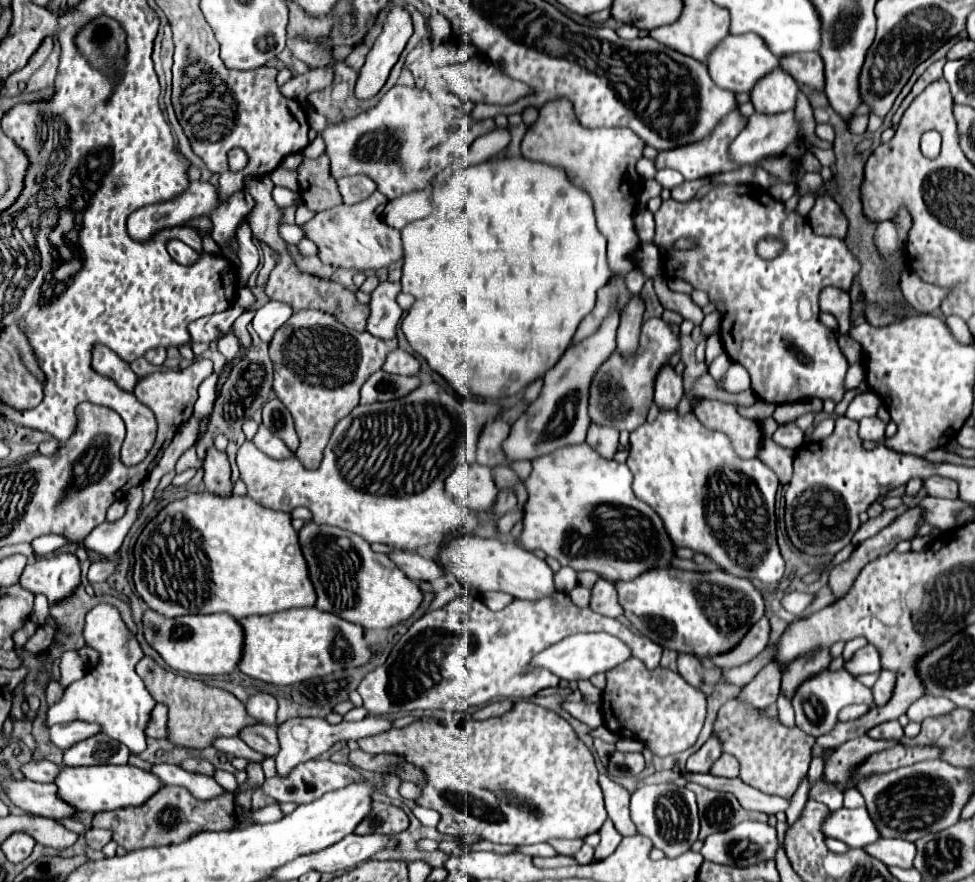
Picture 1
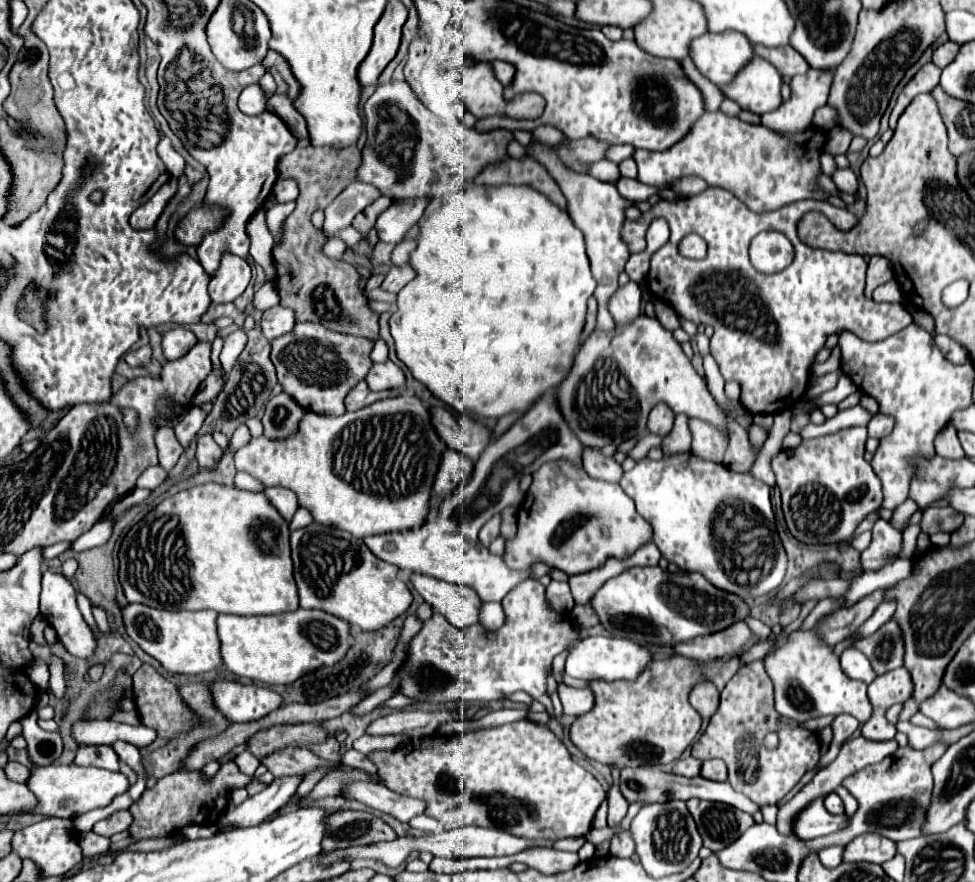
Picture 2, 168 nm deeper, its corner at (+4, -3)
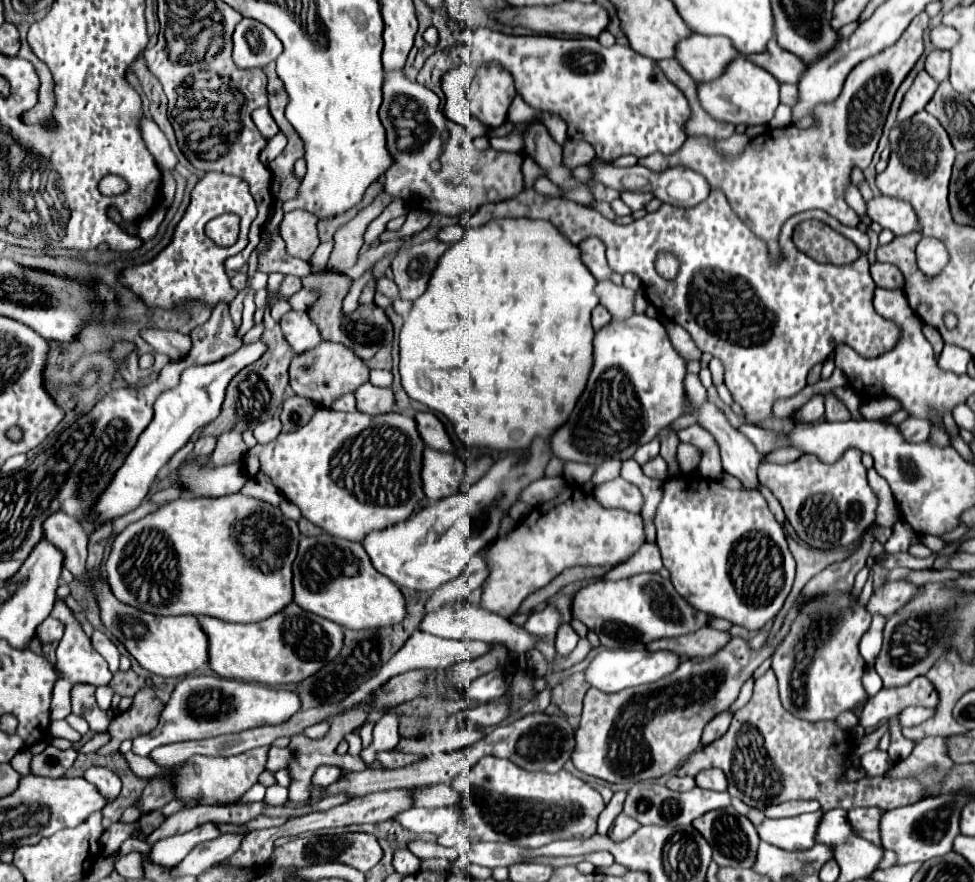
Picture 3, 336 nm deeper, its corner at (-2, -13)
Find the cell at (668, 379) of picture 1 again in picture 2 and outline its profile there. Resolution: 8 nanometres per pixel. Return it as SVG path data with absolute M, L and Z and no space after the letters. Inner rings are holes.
M658 403L648 417L648 431L656 435L668 435L674 425L674 413L664 403Z

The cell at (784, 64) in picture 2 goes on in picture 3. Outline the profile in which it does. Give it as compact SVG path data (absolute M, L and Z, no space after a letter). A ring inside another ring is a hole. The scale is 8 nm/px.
M772 41L772 45L768 45L764 53L748 55L748 59L766 69L768 73L772 73L780 83L798 85L800 77L806 71L806 65L794 53L784 51L776 41Z

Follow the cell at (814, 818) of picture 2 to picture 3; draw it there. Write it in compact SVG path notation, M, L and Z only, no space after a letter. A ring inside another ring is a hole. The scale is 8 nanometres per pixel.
M824 809L788 819L764 819L764 823L758 825L756 829L762 841L768 841L770 845L776 845L780 849L788 851L810 849L812 845L816 845L816 835L822 815Z

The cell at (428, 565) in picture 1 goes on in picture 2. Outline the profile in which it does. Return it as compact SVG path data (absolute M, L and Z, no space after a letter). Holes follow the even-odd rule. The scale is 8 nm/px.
M412 575L412 585L432 607L434 613L440 613L448 623L458 629L480 623L482 601L470 587L446 583L428 575Z

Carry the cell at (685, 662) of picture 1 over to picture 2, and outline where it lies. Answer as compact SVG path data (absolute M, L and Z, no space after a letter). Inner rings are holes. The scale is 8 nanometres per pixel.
M700 683L690 693L690 703L702 715L702 719L710 719L718 711L720 691L714 683Z

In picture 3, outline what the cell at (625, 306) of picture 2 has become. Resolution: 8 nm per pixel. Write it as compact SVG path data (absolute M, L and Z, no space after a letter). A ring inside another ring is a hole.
M598 281L596 295L600 297L600 303L610 311L614 321L624 321L634 315L634 291L628 287L618 287L608 281Z

